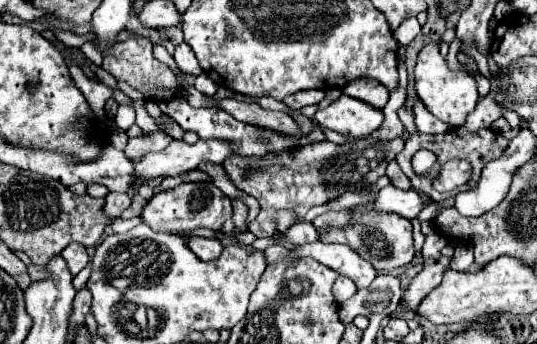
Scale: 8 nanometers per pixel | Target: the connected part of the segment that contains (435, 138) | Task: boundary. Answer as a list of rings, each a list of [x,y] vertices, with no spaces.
[[[451,128],[451,130],[447,130],[445,134],[413,134],[413,136],[409,136],[407,142],[405,142],[405,148],[401,150],[401,154],[395,156],[395,160],[399,162],[399,166],[401,166],[401,170],[407,174],[407,178],[413,182],[413,188],[415,188],[415,190],[423,190],[433,202],[443,204],[447,198],[451,198],[451,194],[439,193],[437,190],[433,190],[433,180],[435,180],[435,172],[437,172],[437,168],[431,170],[429,176],[419,176],[419,174],[415,174],[413,168],[411,168],[411,156],[413,156],[417,150],[425,148],[425,150],[435,152],[437,158],[439,158],[439,166],[443,166],[445,162],[449,162],[449,160],[453,160],[453,158],[467,160],[473,169],[469,182],[469,186],[473,187],[480,178],[483,166],[485,166],[487,162],[491,162],[491,160],[501,158],[501,154],[505,152],[505,146],[507,146],[507,138],[501,136],[501,134],[495,132],[495,130],[469,132],[469,130],[463,130],[463,128]]]

